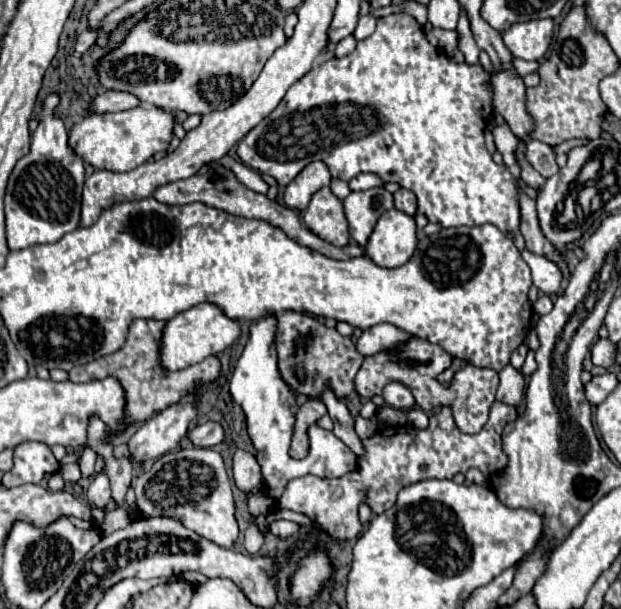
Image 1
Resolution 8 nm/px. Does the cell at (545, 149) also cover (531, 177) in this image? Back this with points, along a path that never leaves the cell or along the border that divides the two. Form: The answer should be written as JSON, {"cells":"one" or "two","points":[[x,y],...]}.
{"cells":"two","points":[[526,145],[526,161],[533,168],[535,168],[535,170],[537,170],[537,172],[539,172],[539,174],[543,176],[543,178],[546,179]]}

